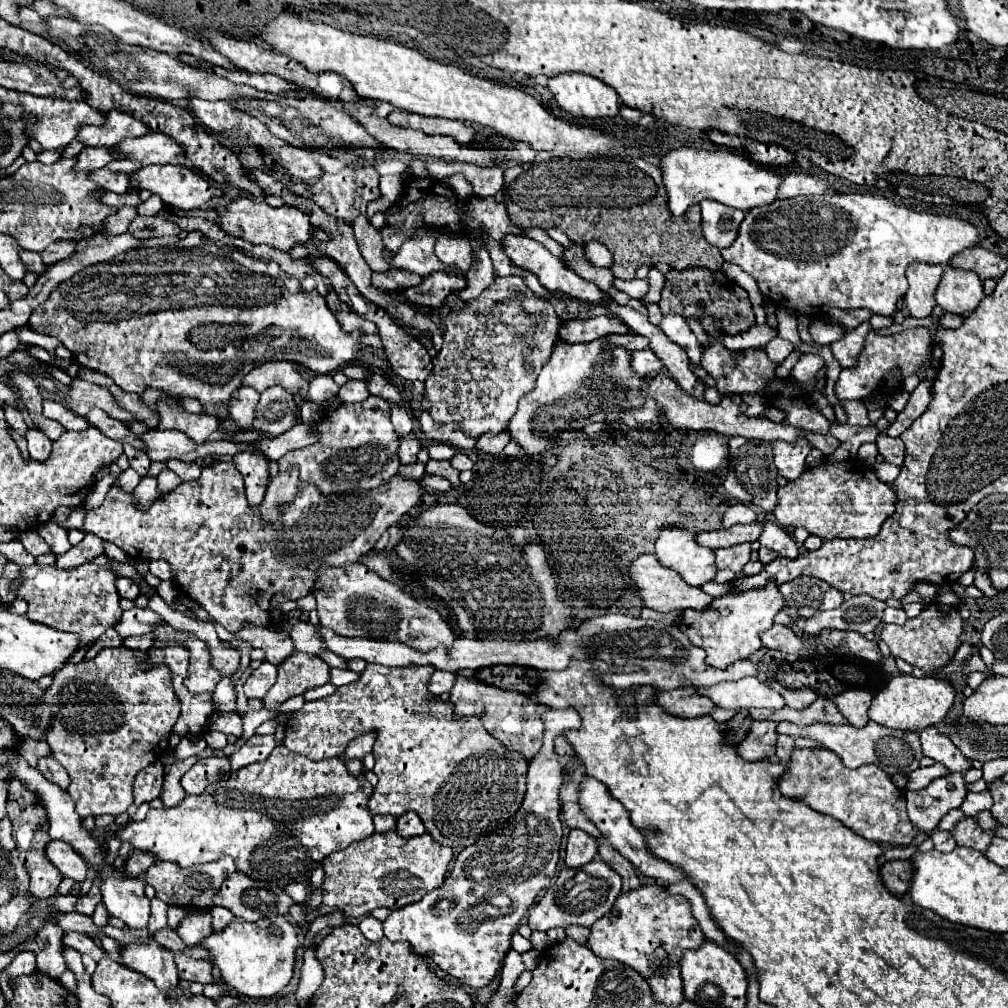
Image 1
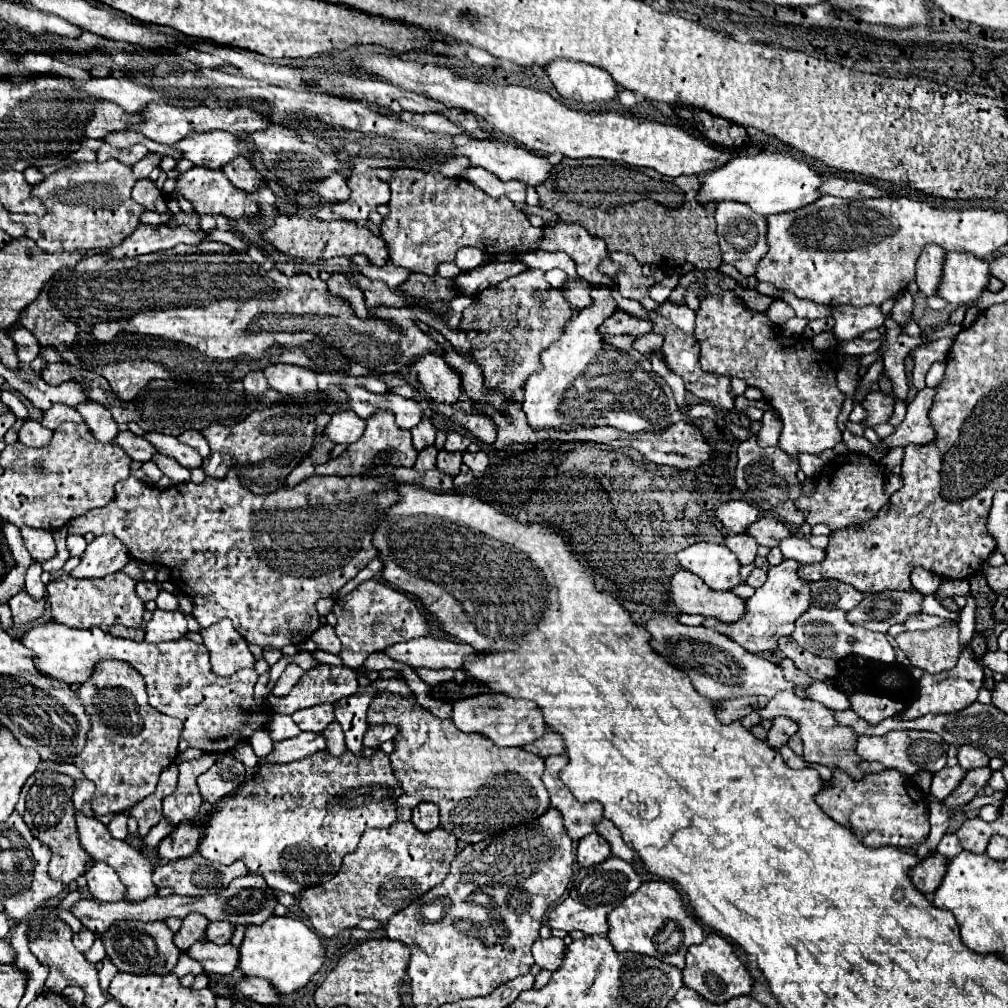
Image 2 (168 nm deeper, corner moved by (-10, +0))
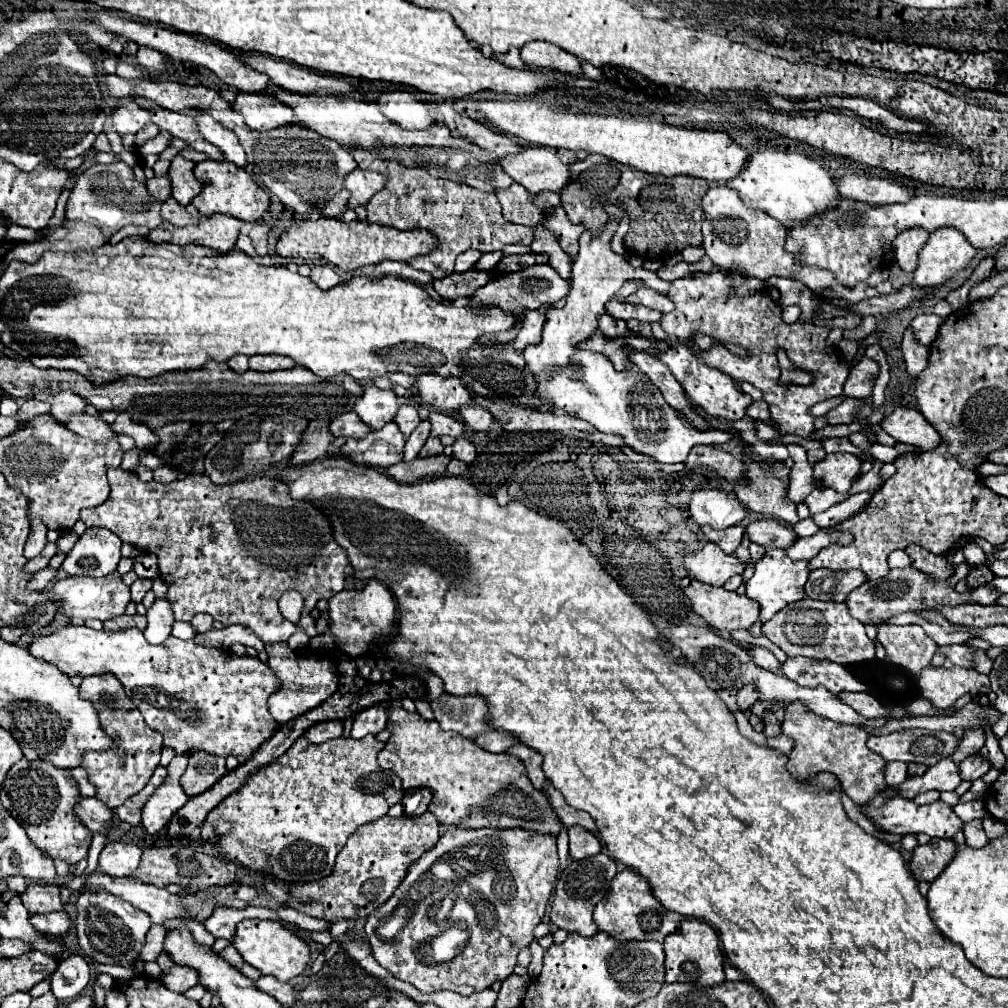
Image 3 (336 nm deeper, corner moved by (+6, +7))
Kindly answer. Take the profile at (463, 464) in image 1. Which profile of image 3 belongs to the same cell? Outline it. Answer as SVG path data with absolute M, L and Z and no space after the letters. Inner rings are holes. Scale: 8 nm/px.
M464 437L456 439L456 443L452 445L452 449L454 449L454 457L460 459L460 461L464 461L464 463L472 463L474 457L476 457L474 445L468 439L464 439Z

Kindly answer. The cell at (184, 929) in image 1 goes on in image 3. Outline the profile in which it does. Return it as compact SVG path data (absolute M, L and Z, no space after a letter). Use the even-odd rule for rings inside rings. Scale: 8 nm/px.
M224 907L224 909L216 909L212 913L212 917L208 917L204 921L204 927L206 931L212 935L212 937L224 937L224 939L232 939L234 931L236 931L236 925L244 919L280 919L280 915L272 909L266 909L266 907L246 907L246 909L230 909L230 907Z

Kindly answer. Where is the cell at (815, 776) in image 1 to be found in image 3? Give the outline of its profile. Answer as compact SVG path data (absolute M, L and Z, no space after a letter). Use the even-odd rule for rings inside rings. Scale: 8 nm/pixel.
M880 791L874 795L874 801L864 803L858 807L880 831L886 833L894 833L894 835L906 835L906 833L926 833L930 837L938 837L938 839L950 839L960 827L962 821L956 817L956 813L952 811L950 805L946 805L944 801L936 801L930 805L916 805L914 801L902 797L902 795L892 795L886 797L886 791Z

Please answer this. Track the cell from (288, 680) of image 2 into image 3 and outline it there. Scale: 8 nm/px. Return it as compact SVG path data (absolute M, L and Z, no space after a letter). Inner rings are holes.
M288 643L280 645L266 645L268 653L268 667L280 681L280 689L268 697L268 709L270 715L278 723L286 723L296 719L298 715L304 715L324 703L328 697L334 695L336 691L336 667L330 659L328 653L324 651L306 651L306 653L296 653L288 647Z

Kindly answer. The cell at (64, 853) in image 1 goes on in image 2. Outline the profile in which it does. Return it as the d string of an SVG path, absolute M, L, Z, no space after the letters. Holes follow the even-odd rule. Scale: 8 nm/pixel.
M94 862L86 874L88 890L92 898L100 902L122 902L124 900L124 884L118 874L104 862Z

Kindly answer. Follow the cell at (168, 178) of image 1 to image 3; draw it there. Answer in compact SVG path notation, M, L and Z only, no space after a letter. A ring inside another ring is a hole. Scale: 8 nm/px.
M200 161L194 165L194 175L204 183L204 189L200 191L200 195L196 195L192 199L192 205L206 217L214 215L214 213L224 213L242 221L258 221L264 217L264 213L268 211L270 199L266 195L266 191L254 183L254 179L240 167L228 163L228 161Z

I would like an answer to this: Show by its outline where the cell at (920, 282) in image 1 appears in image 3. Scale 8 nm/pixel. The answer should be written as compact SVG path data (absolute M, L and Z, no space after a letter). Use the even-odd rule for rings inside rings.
M908 229L896 237L894 243L894 257L902 271L912 273L916 269L918 251L928 241L928 231L924 229Z

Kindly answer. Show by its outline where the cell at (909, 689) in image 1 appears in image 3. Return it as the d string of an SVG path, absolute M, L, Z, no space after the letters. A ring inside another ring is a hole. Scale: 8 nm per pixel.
M926 667L918 675L916 683L920 687L922 697L928 699L934 709L950 709L954 701L964 693L976 695L986 689L990 693L988 675L964 667Z

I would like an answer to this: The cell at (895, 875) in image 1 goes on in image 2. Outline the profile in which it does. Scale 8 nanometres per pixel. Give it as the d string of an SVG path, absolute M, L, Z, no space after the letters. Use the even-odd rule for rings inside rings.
M934 852L912 868L910 878L922 894L930 894L936 892L936 888L942 884L944 870L948 870L948 858Z

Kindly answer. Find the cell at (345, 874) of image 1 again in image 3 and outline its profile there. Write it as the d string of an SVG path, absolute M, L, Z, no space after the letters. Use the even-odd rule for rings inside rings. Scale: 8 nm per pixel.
M430 811L420 817L398 819L384 815L378 821L366 823L358 827L352 837L348 837L328 877L310 883L290 885L288 907L310 917L326 919L330 923L338 923L342 919L368 917L398 889L398 885L408 873L408 867L418 861L428 849L432 849L438 839L440 823Z

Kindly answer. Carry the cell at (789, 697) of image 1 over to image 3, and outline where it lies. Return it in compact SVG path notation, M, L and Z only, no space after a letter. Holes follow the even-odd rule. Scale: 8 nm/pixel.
M754 647L752 649L752 657L754 657L754 661L756 661L756 665L764 665L766 669L772 669L772 671L780 671L780 663L778 663L778 659L768 651L768 649L764 649L764 647Z

